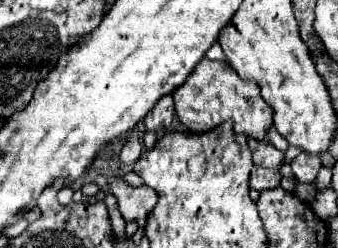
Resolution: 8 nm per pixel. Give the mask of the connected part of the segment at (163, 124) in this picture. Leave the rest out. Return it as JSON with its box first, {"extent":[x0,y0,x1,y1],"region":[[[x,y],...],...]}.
{"extent":[145,95,175,133],"region":[[[167,95],[163,97],[163,101],[159,101],[159,105],[155,105],[155,109],[145,117],[145,131],[157,131],[163,133],[171,127],[175,115],[175,105],[173,105],[173,97]]]}

